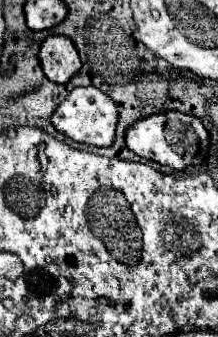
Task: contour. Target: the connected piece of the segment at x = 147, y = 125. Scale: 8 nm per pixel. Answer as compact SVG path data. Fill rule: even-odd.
M163 113L137 121L125 133L127 147L143 159L151 159L177 171L183 171L189 165L201 165L201 157L183 157L171 149L171 145L165 141L165 123L167 117Z

